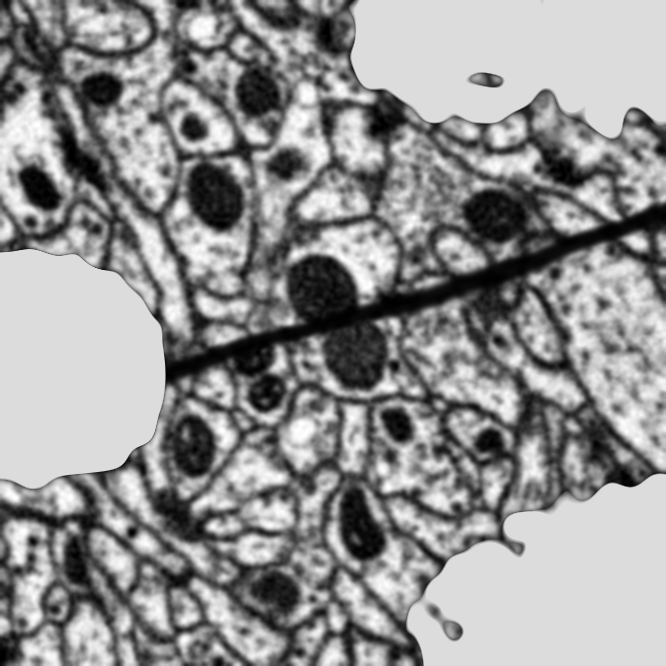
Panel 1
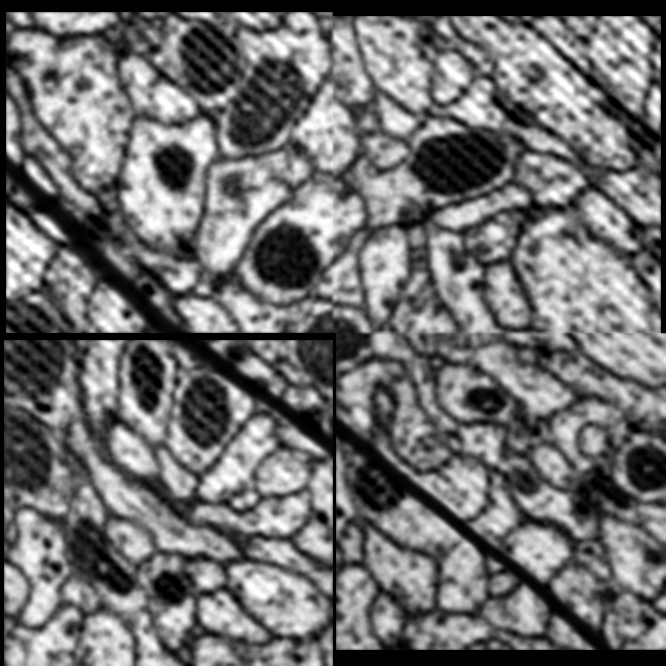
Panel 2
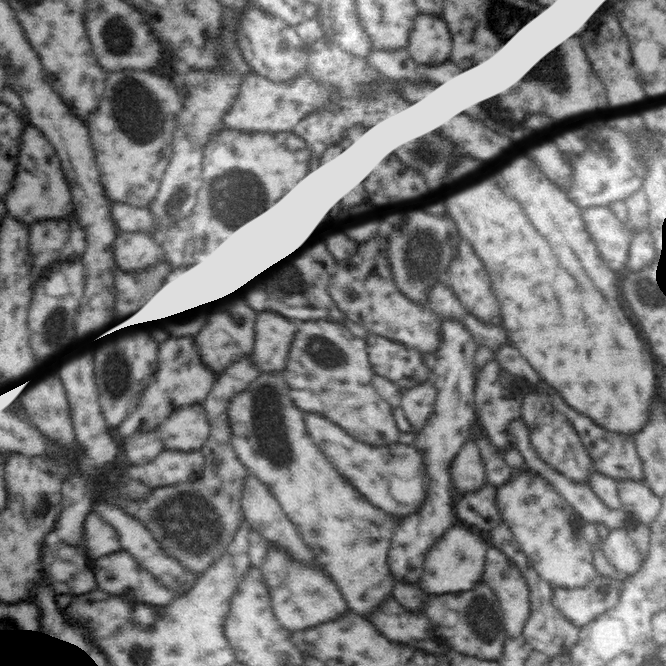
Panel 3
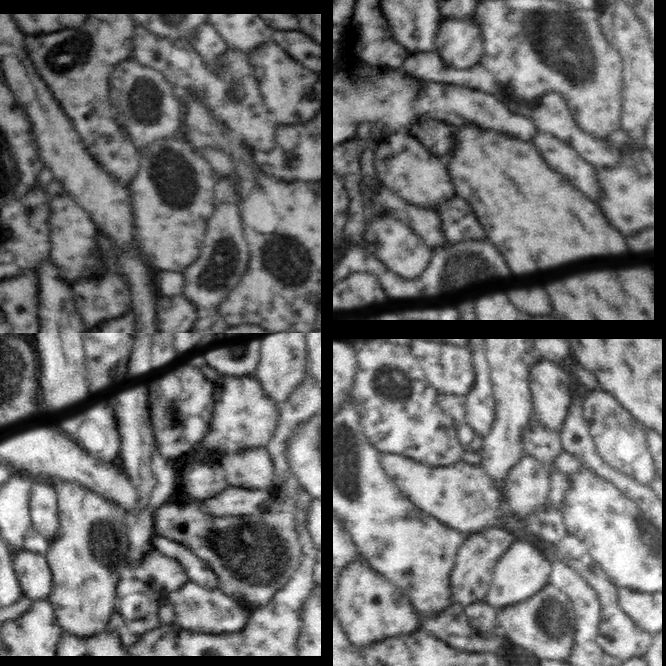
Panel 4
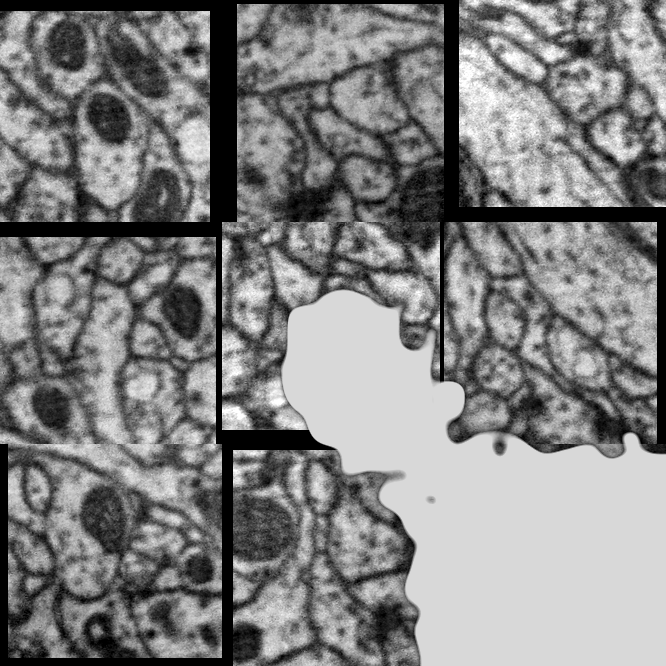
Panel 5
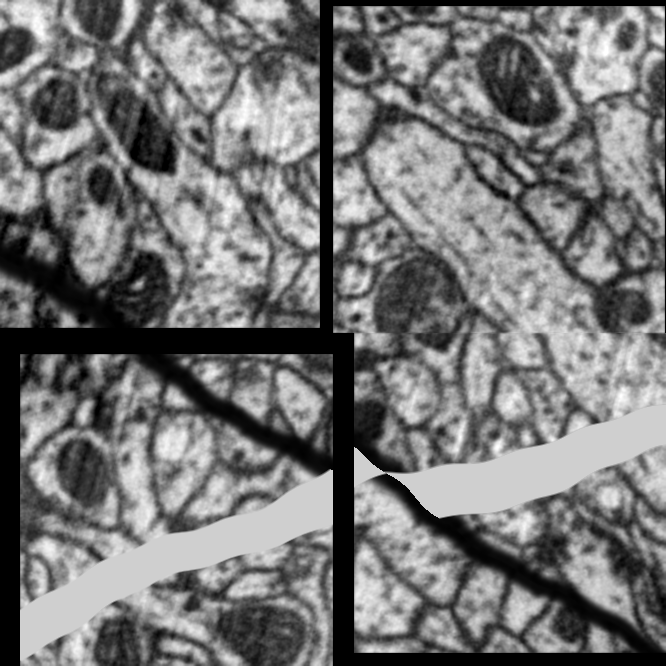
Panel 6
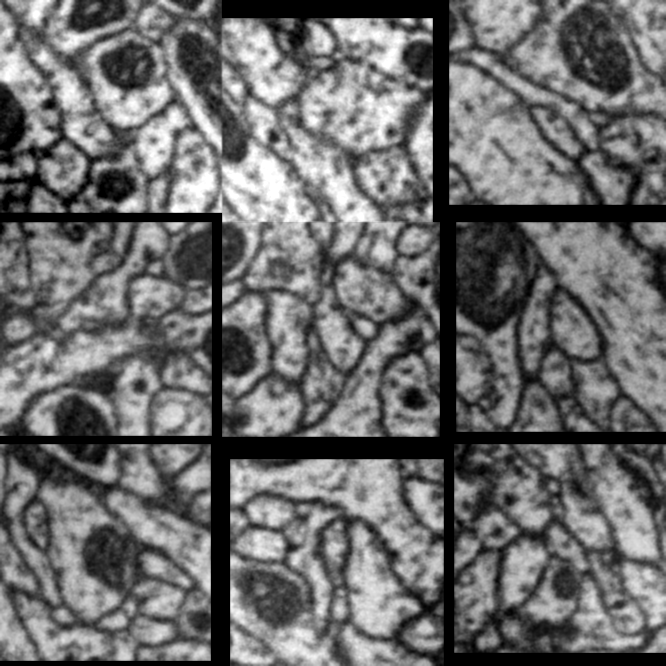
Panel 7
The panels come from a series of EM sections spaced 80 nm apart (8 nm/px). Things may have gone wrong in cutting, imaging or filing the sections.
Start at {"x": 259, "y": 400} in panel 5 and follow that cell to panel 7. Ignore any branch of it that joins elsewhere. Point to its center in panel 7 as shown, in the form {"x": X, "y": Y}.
{"x": 360, "y": 472}

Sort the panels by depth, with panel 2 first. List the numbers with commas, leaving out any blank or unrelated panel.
2, 1, 3, 4, 5, 6, 7

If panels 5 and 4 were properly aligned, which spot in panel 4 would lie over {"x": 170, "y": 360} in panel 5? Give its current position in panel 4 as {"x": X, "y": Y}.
{"x": 200, "y": 370}

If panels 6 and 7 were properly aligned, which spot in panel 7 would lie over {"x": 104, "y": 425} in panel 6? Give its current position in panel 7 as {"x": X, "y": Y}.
{"x": 104, "y": 389}

